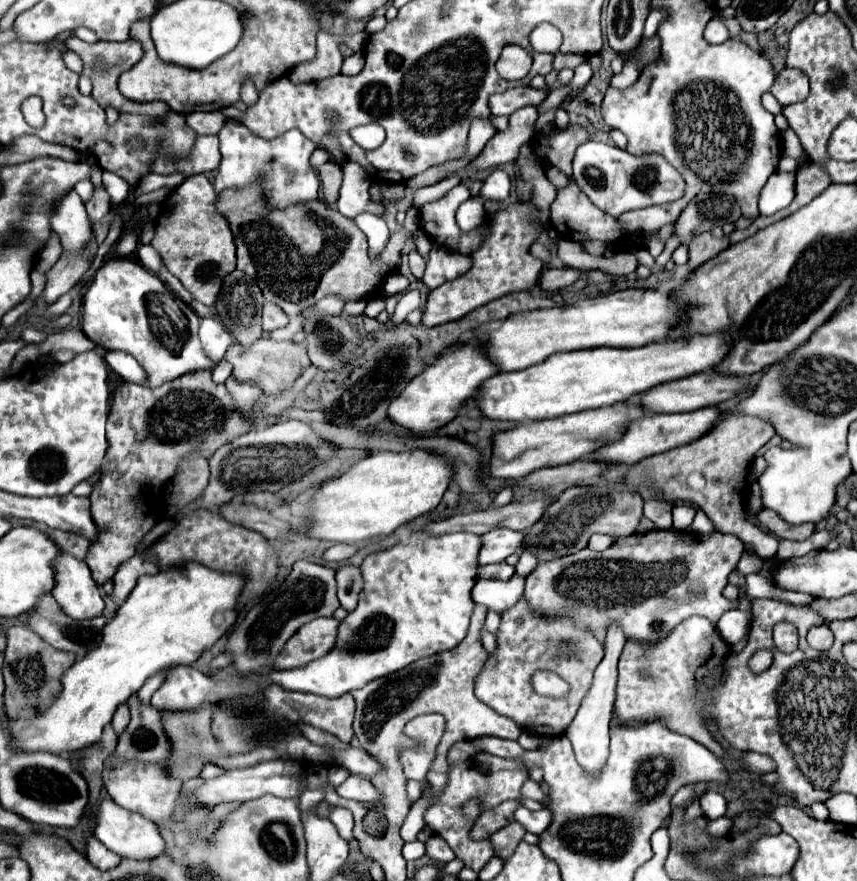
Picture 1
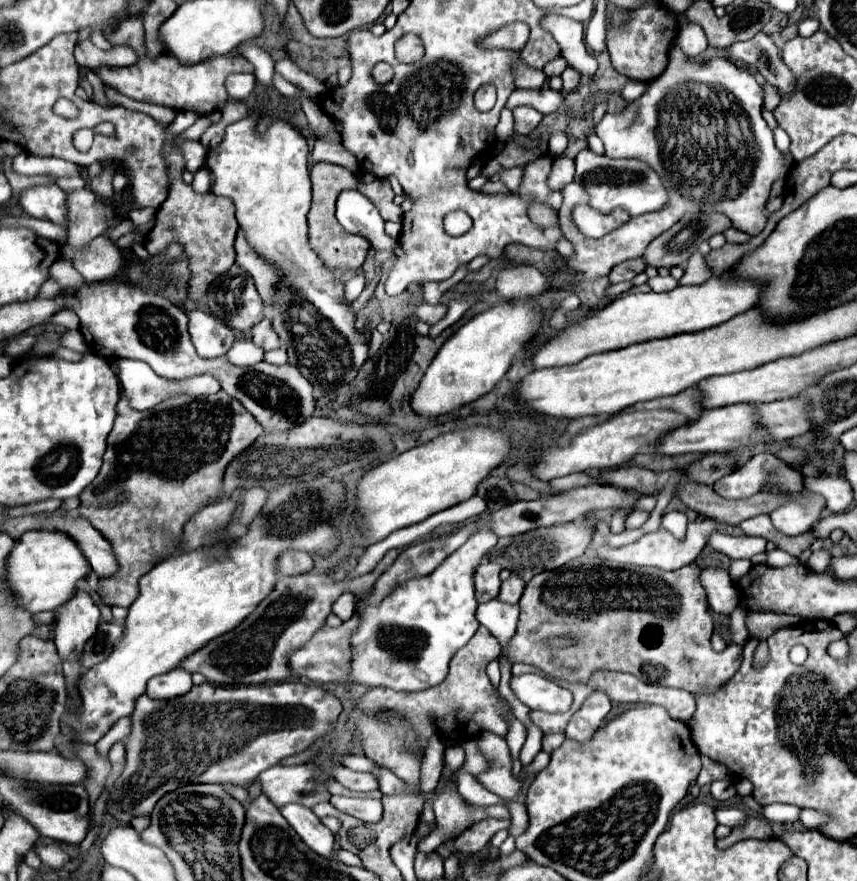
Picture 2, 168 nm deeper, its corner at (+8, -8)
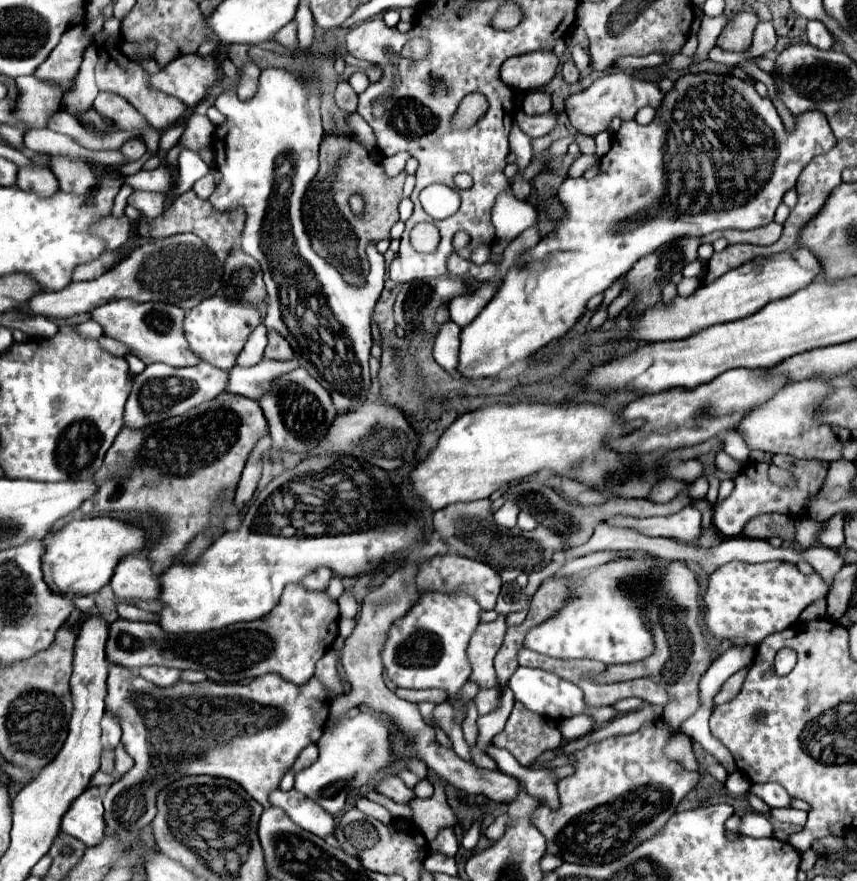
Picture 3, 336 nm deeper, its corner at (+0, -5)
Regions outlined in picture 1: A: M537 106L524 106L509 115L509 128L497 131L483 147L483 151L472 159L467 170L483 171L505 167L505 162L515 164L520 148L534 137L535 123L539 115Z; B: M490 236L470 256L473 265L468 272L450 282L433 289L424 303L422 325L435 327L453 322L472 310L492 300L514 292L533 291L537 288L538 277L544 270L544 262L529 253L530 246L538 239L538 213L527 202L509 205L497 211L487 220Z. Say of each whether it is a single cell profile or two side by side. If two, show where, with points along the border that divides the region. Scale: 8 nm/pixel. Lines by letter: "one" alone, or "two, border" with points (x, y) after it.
A: one
B: one

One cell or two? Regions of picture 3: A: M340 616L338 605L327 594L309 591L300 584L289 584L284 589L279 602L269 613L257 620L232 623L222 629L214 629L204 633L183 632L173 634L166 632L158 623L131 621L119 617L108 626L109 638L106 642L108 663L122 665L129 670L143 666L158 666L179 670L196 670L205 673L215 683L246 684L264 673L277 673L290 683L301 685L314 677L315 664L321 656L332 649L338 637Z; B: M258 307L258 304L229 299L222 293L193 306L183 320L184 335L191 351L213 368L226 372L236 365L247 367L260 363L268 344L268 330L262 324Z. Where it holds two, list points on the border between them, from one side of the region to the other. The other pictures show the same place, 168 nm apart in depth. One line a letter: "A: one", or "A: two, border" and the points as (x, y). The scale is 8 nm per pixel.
A: one
B: two, border (261, 324), (250, 333), (236, 356), (236, 364)

